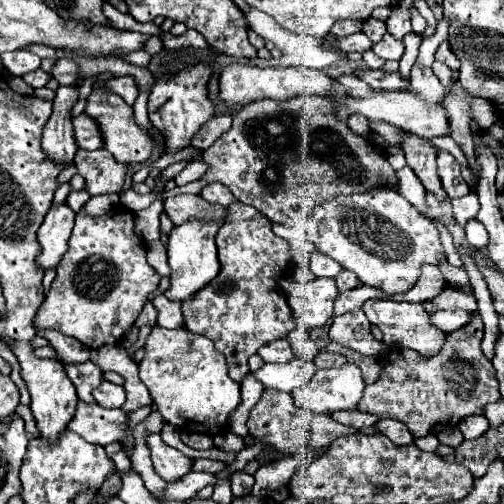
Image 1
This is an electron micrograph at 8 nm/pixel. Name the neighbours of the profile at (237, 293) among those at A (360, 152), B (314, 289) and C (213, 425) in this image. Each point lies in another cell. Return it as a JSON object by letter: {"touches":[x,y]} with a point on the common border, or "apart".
{"A":{"touches":[256,209]},"B":{"touches":[289,307]},"C":{"touches":[215,349]}}

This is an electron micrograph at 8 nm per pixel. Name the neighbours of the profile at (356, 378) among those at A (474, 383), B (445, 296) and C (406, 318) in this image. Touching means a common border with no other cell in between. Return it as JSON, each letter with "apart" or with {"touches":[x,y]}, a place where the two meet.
{"A":{"touches":[361,397]},"B":"apart","C":"apart"}

